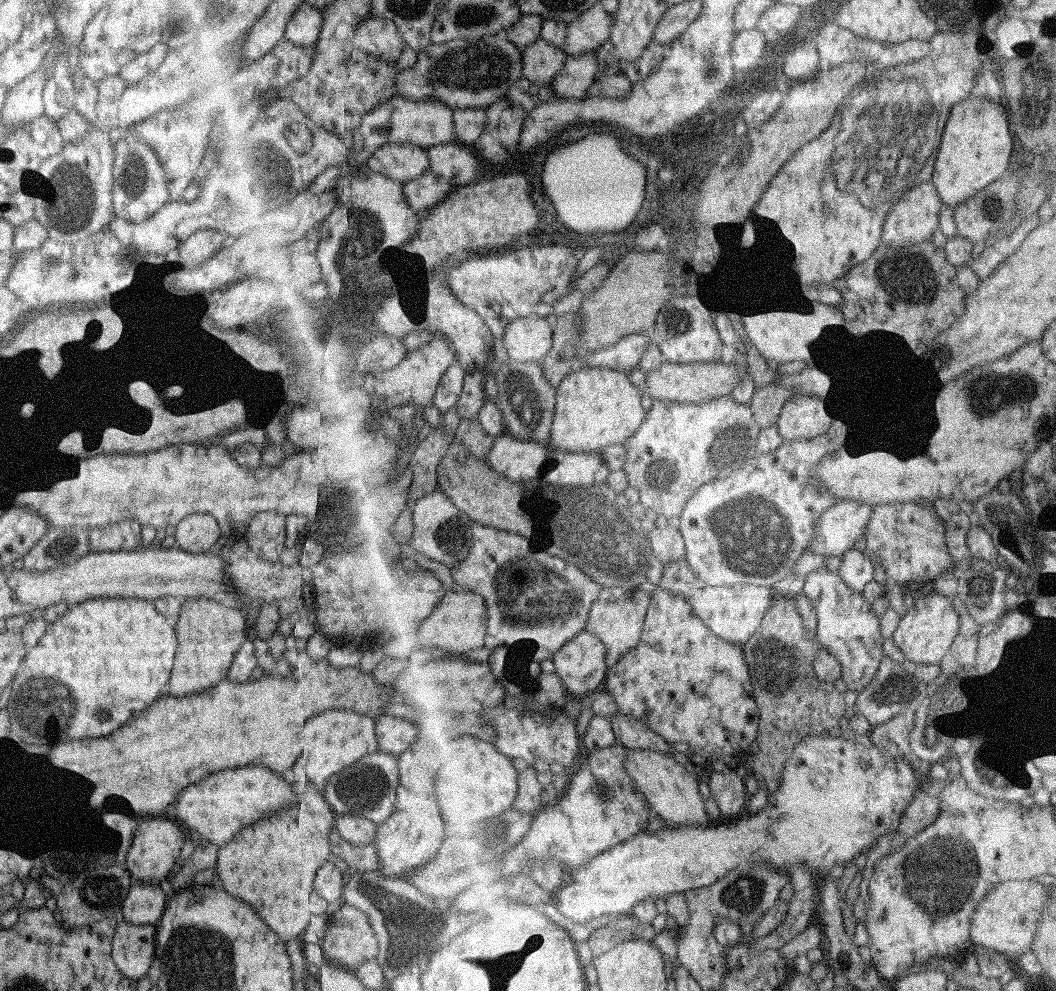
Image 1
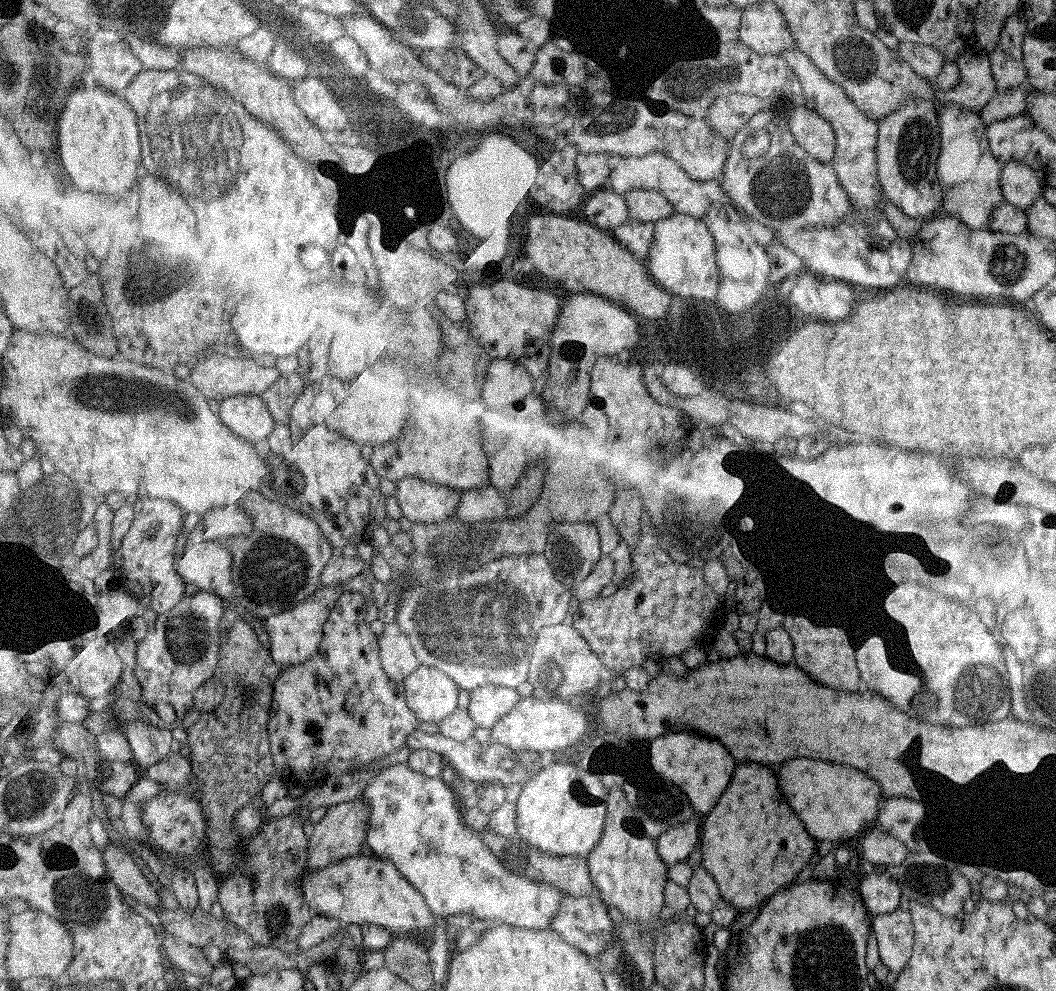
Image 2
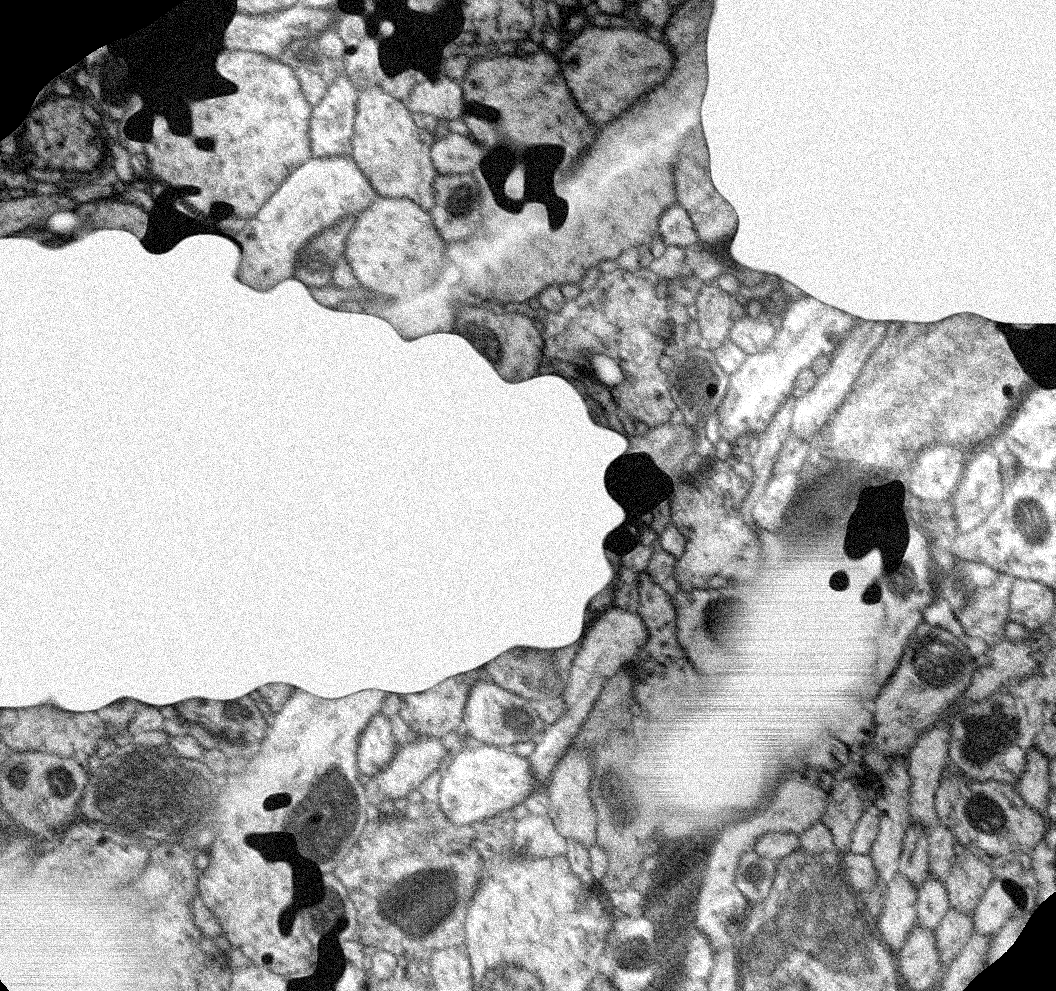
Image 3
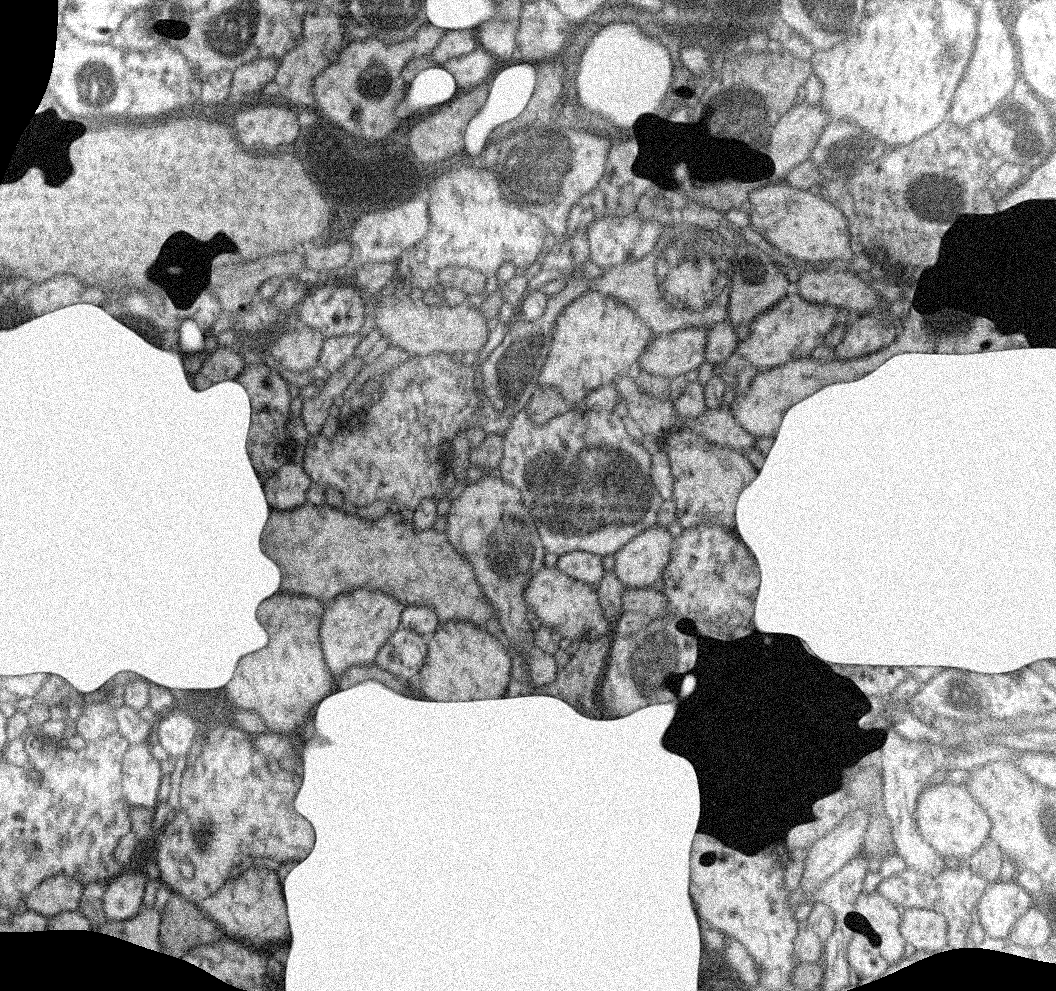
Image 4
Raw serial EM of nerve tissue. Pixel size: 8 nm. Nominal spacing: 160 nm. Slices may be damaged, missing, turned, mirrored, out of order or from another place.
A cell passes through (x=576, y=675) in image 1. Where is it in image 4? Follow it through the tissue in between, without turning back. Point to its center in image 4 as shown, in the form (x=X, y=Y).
(x=640, y=564)

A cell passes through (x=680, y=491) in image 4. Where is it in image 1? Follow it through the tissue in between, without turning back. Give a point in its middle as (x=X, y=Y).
(x=735, y=612)

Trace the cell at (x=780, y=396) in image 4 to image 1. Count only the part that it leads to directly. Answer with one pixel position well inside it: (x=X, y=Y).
(x=959, y=443)

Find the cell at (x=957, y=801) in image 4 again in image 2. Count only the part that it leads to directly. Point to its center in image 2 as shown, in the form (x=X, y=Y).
(x=39, y=946)

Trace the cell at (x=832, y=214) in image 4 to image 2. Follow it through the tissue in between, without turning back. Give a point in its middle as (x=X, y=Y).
(x=280, y=322)

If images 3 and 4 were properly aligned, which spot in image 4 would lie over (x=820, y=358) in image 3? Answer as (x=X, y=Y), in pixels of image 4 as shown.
(x=271, y=295)

